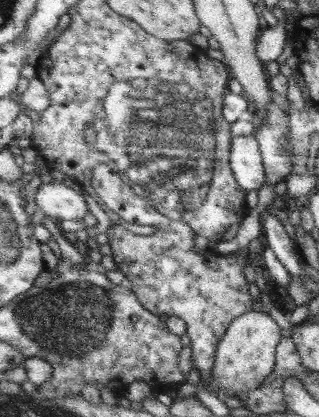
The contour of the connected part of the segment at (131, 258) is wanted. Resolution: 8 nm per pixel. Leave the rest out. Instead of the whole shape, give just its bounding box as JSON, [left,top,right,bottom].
[90,164,252,389]

